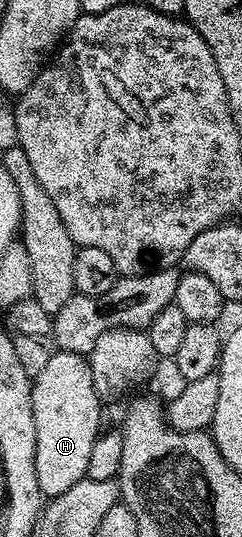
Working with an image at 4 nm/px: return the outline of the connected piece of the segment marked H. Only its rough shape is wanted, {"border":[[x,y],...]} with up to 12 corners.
{"border":[[53,352],[32,380],[45,497],[85,479],[102,431],[87,359]]}

